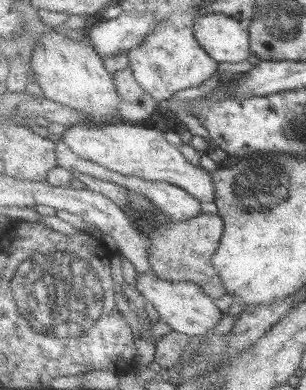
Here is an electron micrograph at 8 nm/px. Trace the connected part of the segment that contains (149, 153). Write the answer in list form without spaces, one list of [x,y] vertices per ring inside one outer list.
[[[87,121],[68,127],[63,134],[64,142],[81,158],[97,162],[101,166],[127,174],[141,176],[145,180],[171,182],[185,188],[201,202],[217,202],[217,184],[213,173],[191,164],[179,147],[173,144],[159,129],[144,127],[142,123],[113,122],[95,125]]]

